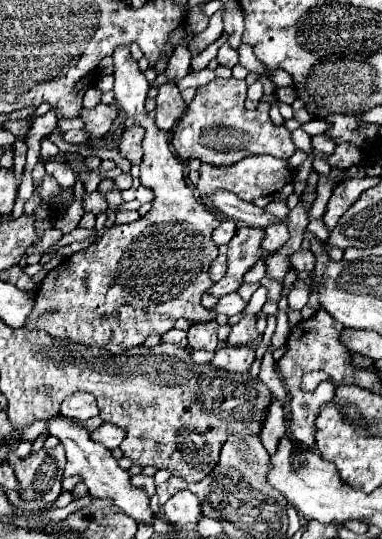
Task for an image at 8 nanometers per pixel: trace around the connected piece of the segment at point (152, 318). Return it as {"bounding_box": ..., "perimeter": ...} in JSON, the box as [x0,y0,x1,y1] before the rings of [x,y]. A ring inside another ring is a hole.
{"bounding_box":[28,47,220,353],"perimeter":[[[128,47],[116,49],[114,55],[112,55],[112,59],[114,59],[114,77],[116,77],[116,81],[114,81],[114,95],[116,95],[116,101],[118,101],[118,105],[126,111],[126,115],[132,117],[134,123],[140,125],[140,127],[146,131],[146,135],[144,135],[144,157],[142,157],[142,163],[140,163],[140,183],[146,185],[146,187],[150,187],[150,189],[154,191],[156,199],[154,199],[152,211],[150,211],[148,215],[144,215],[142,219],[138,219],[138,221],[134,221],[134,223],[114,225],[112,229],[106,229],[106,231],[102,233],[102,237],[98,239],[98,243],[90,245],[86,251],[74,253],[72,257],[64,259],[56,269],[52,269],[52,271],[44,277],[44,281],[42,281],[38,293],[36,293],[36,307],[34,307],[32,315],[30,315],[30,325],[28,325],[28,329],[46,329],[46,331],[48,331],[52,337],[56,337],[56,339],[70,339],[70,341],[84,343],[84,345],[88,345],[88,347],[102,347],[102,349],[108,349],[110,353],[120,353],[120,351],[130,349],[130,347],[134,347],[134,345],[142,345],[144,339],[150,337],[150,335],[170,331],[170,329],[174,327],[172,321],[176,321],[176,319],[184,318],[188,319],[188,321],[192,321],[192,323],[208,323],[208,321],[214,321],[214,315],[210,315],[210,311],[206,311],[201,305],[201,299],[202,295],[214,284],[209,277],[208,271],[212,261],[219,255],[218,246],[212,241],[212,233],[219,226],[220,222],[216,219],[214,213],[210,213],[210,211],[194,197],[194,191],[186,185],[186,179],[184,179],[184,165],[182,165],[182,161],[172,153],[170,143],[168,143],[170,133],[158,129],[156,123],[154,123],[154,119],[148,117],[148,113],[146,113],[146,109],[144,109],[144,101],[146,101],[146,95],[148,95],[148,81],[146,81],[144,73],[138,69],[138,63],[132,59],[130,49],[128,49]]]}

